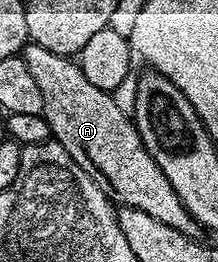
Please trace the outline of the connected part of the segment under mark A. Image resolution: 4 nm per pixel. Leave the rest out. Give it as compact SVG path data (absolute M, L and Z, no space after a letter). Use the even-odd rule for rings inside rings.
M35 44L24 47L22 57L26 68L34 76L42 92L44 119L52 130L52 138L70 152L70 156L93 178L113 203L138 208L162 224L170 224L182 236L199 239L202 228L178 200L174 184L166 180L166 172L158 168L154 156L144 146L136 131L135 121L124 115L113 95L102 88L94 88L82 72L79 61L63 54L55 54Z

